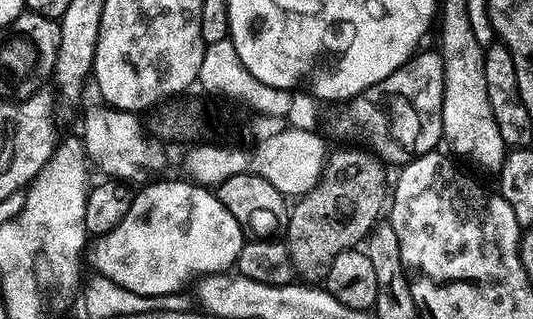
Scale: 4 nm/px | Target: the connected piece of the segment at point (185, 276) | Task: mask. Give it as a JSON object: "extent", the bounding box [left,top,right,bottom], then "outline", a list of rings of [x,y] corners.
{"extent":[101,179,245,295],"outline":[[[163,179],[159,187],[137,191],[141,205],[132,204],[123,219],[127,249],[112,250],[111,261],[101,269],[106,279],[133,293],[173,295],[182,292],[191,278],[223,273],[238,264],[245,242],[243,226],[221,205],[214,190],[192,181],[187,185],[183,187],[179,179]]]}

